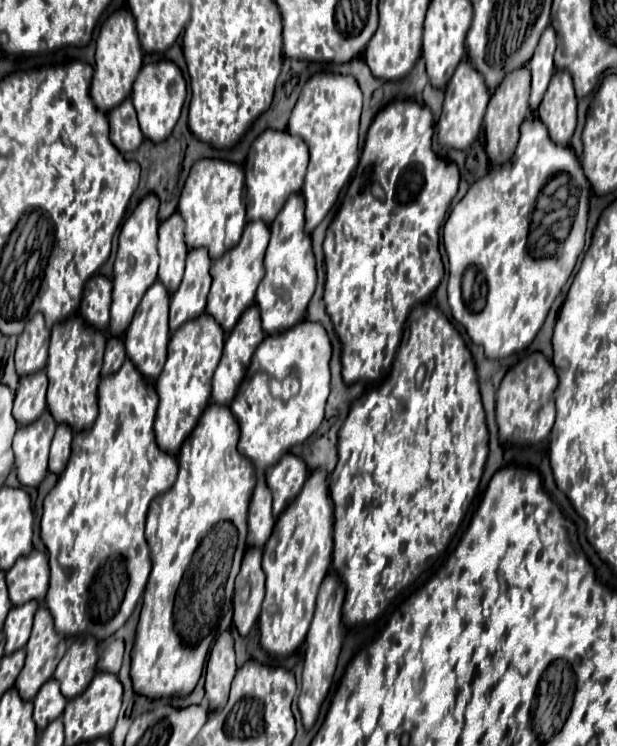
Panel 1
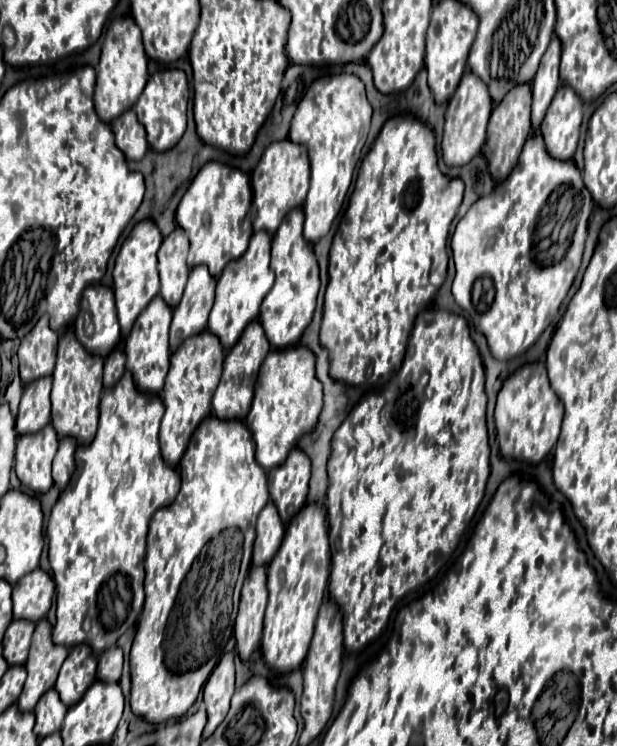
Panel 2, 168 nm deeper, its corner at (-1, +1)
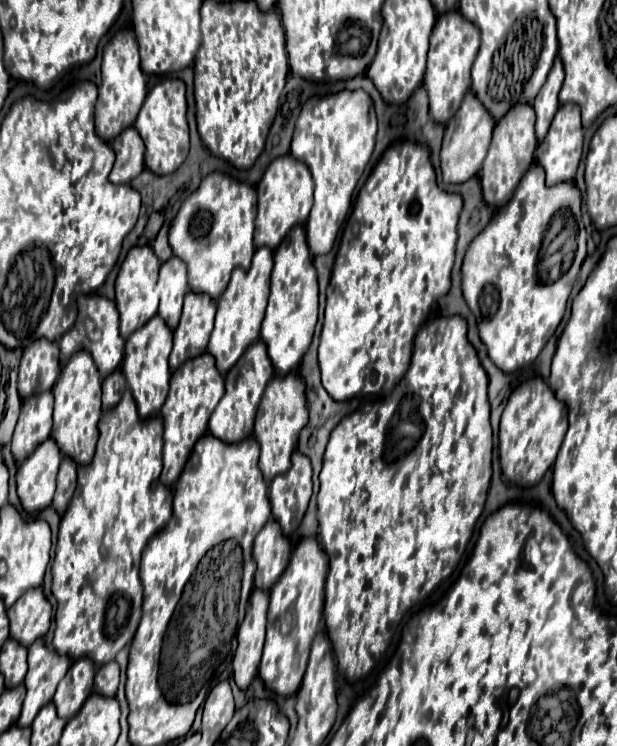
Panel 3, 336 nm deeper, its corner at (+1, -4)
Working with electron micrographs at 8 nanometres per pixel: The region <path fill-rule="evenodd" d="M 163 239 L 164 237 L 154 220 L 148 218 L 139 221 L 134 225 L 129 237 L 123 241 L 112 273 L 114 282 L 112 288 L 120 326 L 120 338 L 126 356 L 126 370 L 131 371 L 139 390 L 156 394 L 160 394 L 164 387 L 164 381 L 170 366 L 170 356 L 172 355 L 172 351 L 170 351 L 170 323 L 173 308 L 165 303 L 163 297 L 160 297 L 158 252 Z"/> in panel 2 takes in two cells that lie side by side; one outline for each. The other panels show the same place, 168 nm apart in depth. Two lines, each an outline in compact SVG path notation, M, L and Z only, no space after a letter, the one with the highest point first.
M151 218L143 219L134 225L129 237L123 241L121 251L117 255L115 268L113 269L112 285L114 292L114 301L120 326L121 341L126 340L135 324L139 314L155 298L160 294L160 276L158 271L158 252L159 246L164 237L161 235L159 227Z
M160 294L147 304L136 319L126 340L122 341L126 356L126 370L131 371L139 390L146 393L160 394L170 366L170 323L173 308L165 303Z

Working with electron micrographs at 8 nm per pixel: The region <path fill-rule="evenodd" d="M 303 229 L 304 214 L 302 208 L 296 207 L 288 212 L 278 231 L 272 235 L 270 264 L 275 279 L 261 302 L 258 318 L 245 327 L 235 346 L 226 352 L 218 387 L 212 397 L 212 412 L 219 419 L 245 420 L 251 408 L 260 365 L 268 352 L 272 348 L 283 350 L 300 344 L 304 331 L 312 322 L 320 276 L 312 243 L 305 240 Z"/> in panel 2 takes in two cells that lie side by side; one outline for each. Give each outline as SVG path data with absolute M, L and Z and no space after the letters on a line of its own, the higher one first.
M296 207L288 212L279 224L278 231L272 235L270 264L275 279L271 290L261 302L258 320L262 323L268 343L275 349L283 350L300 344L316 307L320 289L319 267L312 243L305 240L303 229L304 214L302 208Z
M256 318L245 327L235 346L226 352L218 387L212 397L212 412L218 415L219 419L245 420L245 416L251 408L260 365L270 350L272 347L268 343L262 323Z

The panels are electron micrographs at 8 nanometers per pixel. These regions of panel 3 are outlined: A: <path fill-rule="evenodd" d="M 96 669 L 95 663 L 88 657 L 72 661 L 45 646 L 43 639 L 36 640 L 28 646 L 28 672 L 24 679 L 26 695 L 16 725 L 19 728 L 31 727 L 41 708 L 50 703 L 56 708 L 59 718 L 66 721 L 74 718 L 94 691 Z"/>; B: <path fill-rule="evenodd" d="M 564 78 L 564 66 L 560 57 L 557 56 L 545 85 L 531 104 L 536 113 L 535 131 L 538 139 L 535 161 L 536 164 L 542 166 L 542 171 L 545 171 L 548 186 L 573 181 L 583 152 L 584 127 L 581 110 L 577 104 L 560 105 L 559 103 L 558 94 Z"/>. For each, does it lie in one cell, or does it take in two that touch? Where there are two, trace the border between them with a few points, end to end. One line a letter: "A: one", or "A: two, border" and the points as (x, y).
A: two, border (72, 661), (65, 675), (57, 684), (52, 702)
B: two, border (560, 105), (547, 133), (542, 140), (538, 141)

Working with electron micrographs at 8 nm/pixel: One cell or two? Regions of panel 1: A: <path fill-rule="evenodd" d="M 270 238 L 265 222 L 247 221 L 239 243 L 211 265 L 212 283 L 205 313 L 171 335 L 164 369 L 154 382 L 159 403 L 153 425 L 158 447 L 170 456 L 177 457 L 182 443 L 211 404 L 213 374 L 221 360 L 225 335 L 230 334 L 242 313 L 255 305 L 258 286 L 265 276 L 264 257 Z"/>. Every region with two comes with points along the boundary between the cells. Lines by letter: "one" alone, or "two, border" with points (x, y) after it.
A: two, border (205, 313), (219, 325), (225, 334)

